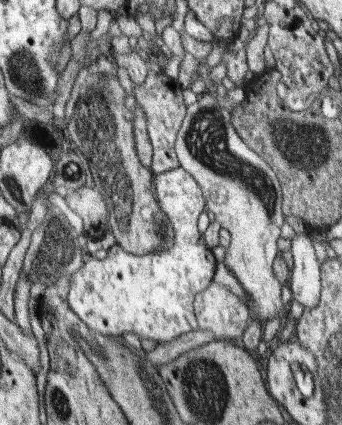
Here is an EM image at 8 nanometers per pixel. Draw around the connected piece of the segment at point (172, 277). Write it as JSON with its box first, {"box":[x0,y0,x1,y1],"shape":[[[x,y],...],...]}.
{"box":[66,166,218,345],"shape":[[[181,166],[154,175],[153,188],[160,210],[165,214],[160,218],[167,233],[163,239],[164,246],[154,254],[132,255],[116,244],[108,250],[104,260],[97,260],[95,256],[86,256],[84,266],[72,274],[69,280],[70,290],[66,300],[69,302],[70,310],[100,336],[118,336],[132,332],[140,339],[148,338],[160,345],[199,328],[194,314],[194,299],[213,282],[212,277],[218,264],[197,227],[198,216],[204,212],[205,206],[203,190],[195,178]]]}

